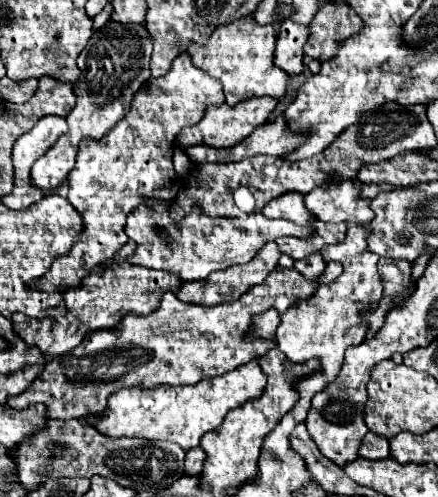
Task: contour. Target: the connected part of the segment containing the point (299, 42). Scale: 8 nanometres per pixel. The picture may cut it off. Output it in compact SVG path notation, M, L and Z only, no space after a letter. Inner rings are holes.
M281 21L275 49L275 65L285 69L289 75L297 75L303 71L303 45L305 37L309 37L309 29L305 25L293 21Z

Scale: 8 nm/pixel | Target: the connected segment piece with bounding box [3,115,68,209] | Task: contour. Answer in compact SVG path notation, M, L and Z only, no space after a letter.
M45 115L37 121L37 125L21 135L13 147L13 167L15 167L15 181L13 193L3 197L5 205L11 209L25 209L33 201L39 201L43 195L29 195L31 193L31 163L37 157L45 155L49 145L68 131L66 120L55 115Z

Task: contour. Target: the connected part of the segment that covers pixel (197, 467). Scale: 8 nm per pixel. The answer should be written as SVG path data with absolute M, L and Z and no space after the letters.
M201 447L187 451L187 457L185 457L185 473L187 475L199 475L201 473L203 459L205 459L205 453L201 453Z

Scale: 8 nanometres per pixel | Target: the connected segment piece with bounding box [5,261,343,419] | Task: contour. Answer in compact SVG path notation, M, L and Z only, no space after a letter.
M331 261L325 265L325 271L317 277L317 281L311 281L307 277L303 277L297 269L287 269L287 267L277 267L273 269L267 279L261 285L255 285L253 289L249 289L247 293L243 293L237 301L231 303L219 303L213 307L205 307L205 305L193 305L193 303L185 303L181 299L177 299L173 293L165 293L165 297L161 299L161 305L157 311L153 311L151 315L145 317L133 317L127 315L121 319L121 323L113 329L105 329L105 331L91 331L85 335L85 339L71 351L55 357L53 361L49 361L43 369L43 373L31 381L31 385L25 389L25 393L19 393L15 397L7 399L7 407L21 411L27 409L35 403L43 403L45 405L45 413L47 417L53 419L81 419L85 413L101 413L105 409L107 397L115 391L119 391L121 387L157 387L157 385L193 385L197 381L209 379L209 377L217 377L223 375L227 371L233 371L237 365L251 361L253 357L261 357L263 353L267 353L267 349L275 347L275 341L269 341L269 345L265 345L265 341L249 341L249 345L245 345L245 341L241 341L241 333L245 333L245 329L249 327L249 317L253 317L253 313L261 313L265 309L269 309L271 305L283 313L295 299L307 299L313 295L315 285L325 285L335 281L335 277L341 275L343 265L337 261Z

